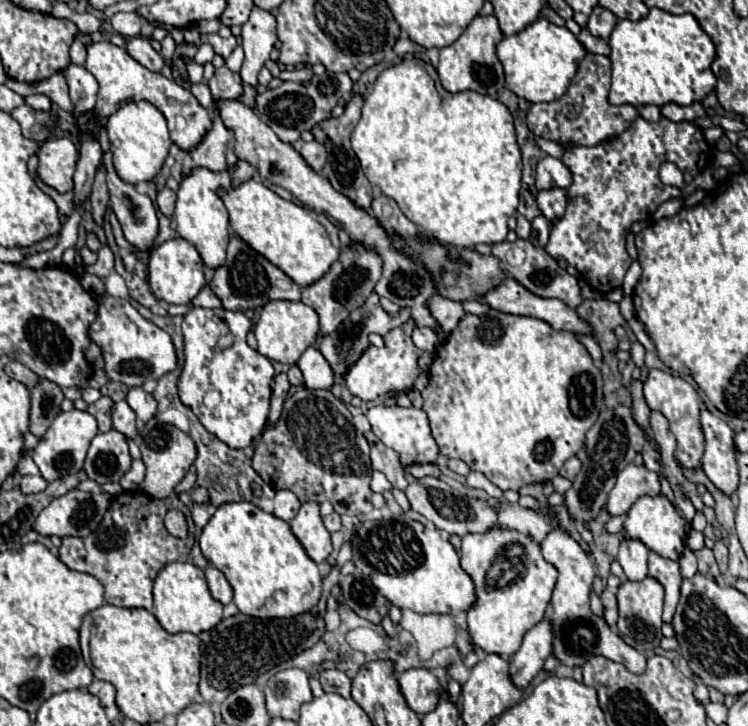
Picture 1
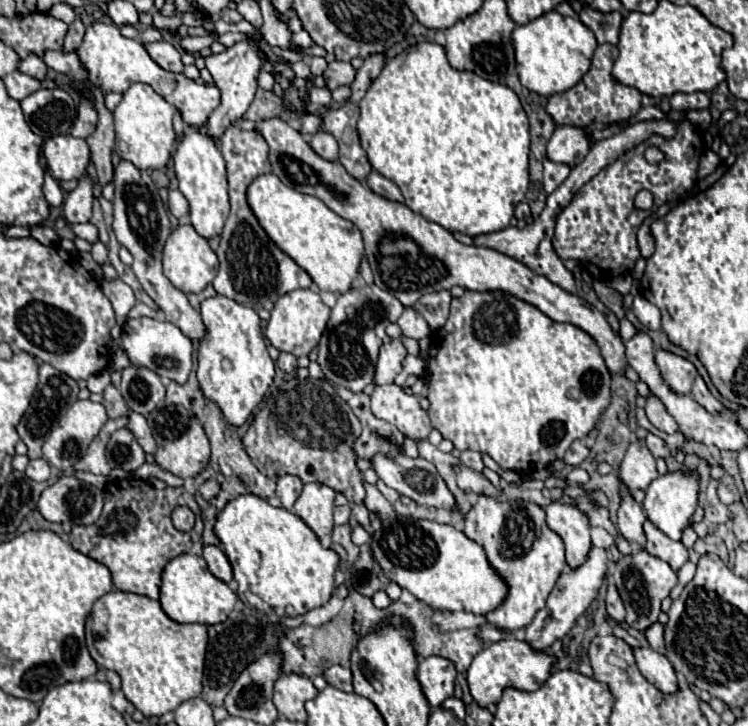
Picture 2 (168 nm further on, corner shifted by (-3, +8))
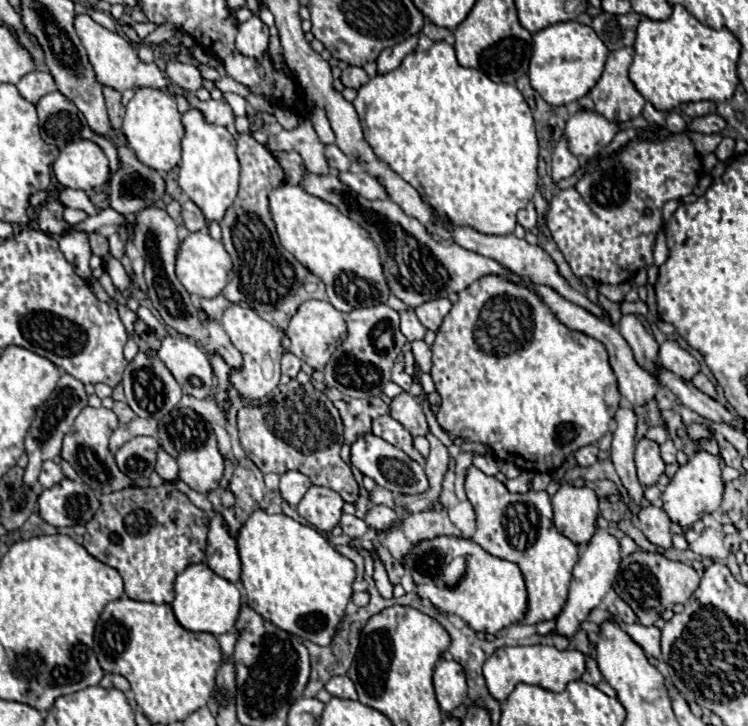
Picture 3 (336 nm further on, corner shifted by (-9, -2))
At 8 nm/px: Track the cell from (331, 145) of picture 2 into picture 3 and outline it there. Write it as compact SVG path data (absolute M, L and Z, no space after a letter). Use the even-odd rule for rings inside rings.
M326 145L324 155L326 155L330 169L336 169L336 171L348 171L350 169L350 159L338 149L338 145Z

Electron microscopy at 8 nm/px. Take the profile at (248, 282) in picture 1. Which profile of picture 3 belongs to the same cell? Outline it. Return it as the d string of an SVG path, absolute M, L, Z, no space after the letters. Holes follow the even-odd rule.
M250 133L238 135L236 155L240 161L240 189L236 201L220 221L222 243L232 257L234 277L224 287L222 295L236 305L254 309L270 325L284 331L298 305L310 297L304 287L310 271L280 245L268 211L268 193L278 183L284 183L284 173L272 153L264 145L260 145Z

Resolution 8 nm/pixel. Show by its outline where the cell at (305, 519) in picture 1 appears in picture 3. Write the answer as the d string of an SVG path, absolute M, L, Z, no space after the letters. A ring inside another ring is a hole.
M312 485L304 495L304 499L300 501L300 505L296 507L296 511L320 533L326 533L338 525L342 517L342 507L344 501L336 491Z

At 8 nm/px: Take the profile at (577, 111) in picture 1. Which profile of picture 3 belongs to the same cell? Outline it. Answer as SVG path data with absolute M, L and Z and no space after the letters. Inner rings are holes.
M630 47L612 51L612 53L608 55L608 61L606 61L606 67L604 67L602 77L600 77L598 83L588 91L588 95L578 101L578 109L594 111L594 113L598 113L598 115L602 115L602 117L606 117L608 121L614 121L614 123L626 123L626 121L636 119L636 117L642 113L646 101L644 101L644 97L636 91L636 87L632 85L632 81L628 79L628 67L632 65L632 57L634 57L634 51L632 51Z

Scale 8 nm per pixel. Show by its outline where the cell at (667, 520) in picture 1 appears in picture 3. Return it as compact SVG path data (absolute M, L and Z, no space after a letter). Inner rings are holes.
M698 451L684 467L676 471L672 481L668 483L666 491L662 493L662 509L666 511L672 523L678 523L684 531L688 531L696 521L720 507L722 491L724 485L720 477L720 457L714 457L706 451Z

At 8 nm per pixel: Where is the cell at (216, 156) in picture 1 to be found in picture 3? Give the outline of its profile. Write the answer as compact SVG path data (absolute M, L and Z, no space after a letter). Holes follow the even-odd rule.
M252 17L238 27L236 35L236 51L244 57L252 57L258 63L264 59L268 47L268 27L260 21L260 17Z

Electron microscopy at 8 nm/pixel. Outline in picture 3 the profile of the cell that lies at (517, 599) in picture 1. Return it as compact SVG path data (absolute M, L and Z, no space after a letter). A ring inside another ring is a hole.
M470 467L468 475L466 475L466 495L476 511L476 531L472 535L472 541L476 545L480 545L484 551L488 551L490 555L516 563L524 575L526 589L528 589L528 611L518 621L518 625L534 625L540 621L554 619L562 611L562 605L564 605L564 599L568 593L568 585L570 585L570 577L572 577L572 567L578 561L580 549L576 543L572 543L568 537L564 537L562 533L556 531L556 527L552 523L552 505L550 505L548 493L546 491L538 493L534 489L528 489L524 495L510 493L504 487L504 483L500 483L496 477L488 477L482 471L478 471L476 467Z

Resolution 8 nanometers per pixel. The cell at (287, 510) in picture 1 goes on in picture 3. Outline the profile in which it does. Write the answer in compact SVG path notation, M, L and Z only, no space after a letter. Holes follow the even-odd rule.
M288 471L280 477L280 493L282 499L288 501L290 507L298 507L298 503L302 501L302 497L306 495L306 491L310 489L310 479L298 471Z

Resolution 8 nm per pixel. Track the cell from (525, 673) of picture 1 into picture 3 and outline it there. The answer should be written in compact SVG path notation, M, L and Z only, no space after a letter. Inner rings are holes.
M598 527L594 537L590 539L590 543L586 545L586 549L582 549L582 555L580 555L576 567L574 567L566 603L564 603L562 611L556 615L556 619L554 619L556 621L556 627L554 627L556 635L572 639L572 635L580 629L580 625L586 621L590 611L594 607L598 607L600 601L604 599L604 595L612 589L618 565L620 565L620 545L618 545L618 541L612 535L608 535L604 529Z

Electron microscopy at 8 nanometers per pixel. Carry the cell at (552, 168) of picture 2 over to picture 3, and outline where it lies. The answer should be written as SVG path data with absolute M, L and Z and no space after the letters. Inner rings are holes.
M560 139L560 143L554 149L552 155L552 179L554 183L562 181L562 179L570 179L580 167L580 159L576 159L568 147L566 147L566 139Z

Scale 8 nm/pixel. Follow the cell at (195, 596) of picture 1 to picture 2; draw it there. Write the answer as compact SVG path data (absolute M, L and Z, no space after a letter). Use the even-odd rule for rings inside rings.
M182 553L164 567L160 585L160 603L166 615L176 623L204 623L204 625L224 623L232 613L236 601L238 595L228 587L228 583L214 577L206 561L198 555Z

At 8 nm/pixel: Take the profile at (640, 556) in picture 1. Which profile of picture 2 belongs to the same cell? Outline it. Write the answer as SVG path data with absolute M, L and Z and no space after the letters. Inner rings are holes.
M620 485L620 509L618 509L618 529L624 535L624 539L634 541L638 545L644 545L646 537L644 537L644 509L634 501L634 497L630 495L630 489L626 489L626 485Z

